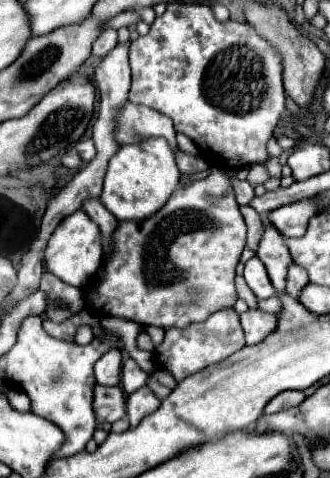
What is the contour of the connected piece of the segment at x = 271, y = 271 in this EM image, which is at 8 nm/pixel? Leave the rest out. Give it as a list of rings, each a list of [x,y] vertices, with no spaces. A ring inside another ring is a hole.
[[[264,223],[264,229],[266,231],[256,255],[266,265],[266,271],[276,289],[276,295],[280,295],[286,289],[286,271],[292,265],[292,257],[288,253],[284,237],[274,227],[268,227],[268,223]]]

